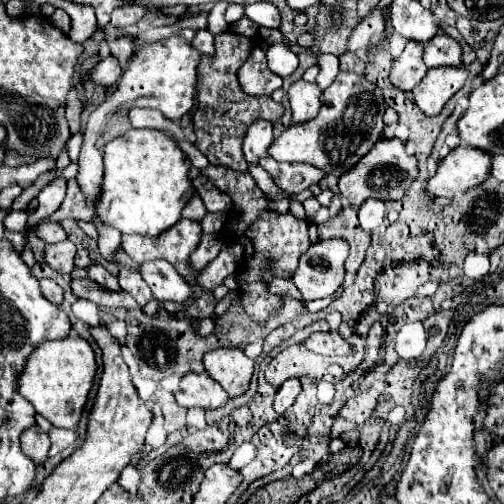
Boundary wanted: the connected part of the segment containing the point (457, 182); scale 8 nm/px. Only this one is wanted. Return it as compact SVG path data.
M457 146L443 160L439 160L435 176L427 180L427 190L435 198L455 198L475 188L489 176L491 156L483 150Z

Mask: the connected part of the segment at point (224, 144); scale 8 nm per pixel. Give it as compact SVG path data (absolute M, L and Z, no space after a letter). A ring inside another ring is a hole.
M223 32L215 36L215 54L213 56L203 56L199 62L199 108L193 114L193 128L197 134L197 148L207 156L207 160L211 164L219 164L219 166L229 166L233 170L247 170L247 162L245 156L241 152L241 144L243 144L243 136L247 132L247 128L259 120L271 120L277 122L283 114L283 106L279 102L273 102L271 96L247 96L241 92L239 88L239 80L237 80L237 70L241 68L241 64L249 58L251 48L255 46L255 40L245 38L245 36L237 36L233 32Z

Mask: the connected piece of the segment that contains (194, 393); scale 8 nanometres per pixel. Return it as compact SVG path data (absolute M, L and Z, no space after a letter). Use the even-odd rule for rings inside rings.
M189 372L181 378L179 390L173 394L179 406L193 408L217 408L227 402L227 392L207 374L207 372Z

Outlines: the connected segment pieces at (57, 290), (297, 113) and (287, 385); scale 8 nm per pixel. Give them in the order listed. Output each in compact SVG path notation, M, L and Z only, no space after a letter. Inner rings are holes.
M41 280L41 292L43 292L43 296L51 304L61 306L61 302L63 302L63 290L61 290L61 286L55 280Z
M301 78L289 86L287 96L289 96L289 104L291 104L295 124L307 122L307 120L317 116L319 106L321 106L321 102L319 102L321 90L315 82L307 82Z
M295 378L285 380L285 382L277 388L277 392L275 392L273 410L275 410L277 414L283 414L283 412L295 402L295 398L297 398L299 392L301 392L301 386L299 386L299 382L297 382Z

